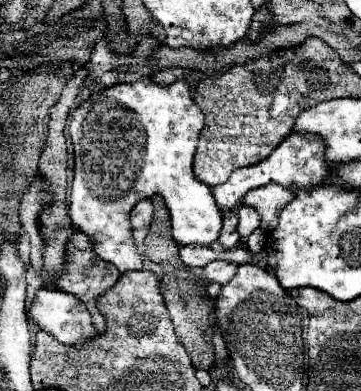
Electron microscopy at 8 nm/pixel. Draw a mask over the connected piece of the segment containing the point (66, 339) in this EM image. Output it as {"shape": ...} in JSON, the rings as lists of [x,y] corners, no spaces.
{"shape":[[[40,290],[34,298],[34,304],[30,306],[30,320],[50,332],[58,342],[62,344],[78,344],[92,336],[96,336],[96,330],[92,328],[92,318],[86,306],[82,306],[80,300],[72,300],[68,294],[54,294],[54,290]]]}

